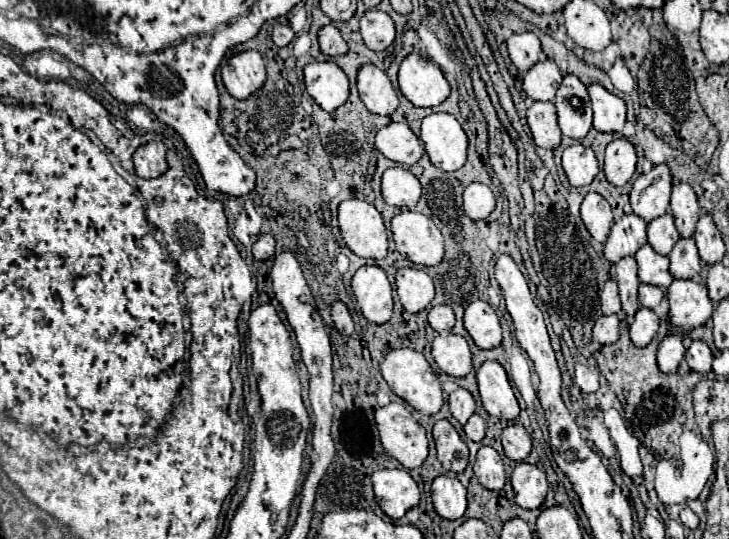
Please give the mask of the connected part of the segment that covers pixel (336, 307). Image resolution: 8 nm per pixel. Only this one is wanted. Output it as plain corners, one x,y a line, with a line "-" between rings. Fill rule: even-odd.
341,300
333,302
331,316
333,316
333,324
335,324
335,328
337,328
343,336
351,336
351,334
353,334
353,330
355,330
355,328
353,328
353,318
351,318
347,306
345,306

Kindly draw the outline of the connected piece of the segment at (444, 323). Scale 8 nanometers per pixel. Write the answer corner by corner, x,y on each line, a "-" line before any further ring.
435,306
431,308
427,322
437,332
449,332
455,326
455,312
449,306

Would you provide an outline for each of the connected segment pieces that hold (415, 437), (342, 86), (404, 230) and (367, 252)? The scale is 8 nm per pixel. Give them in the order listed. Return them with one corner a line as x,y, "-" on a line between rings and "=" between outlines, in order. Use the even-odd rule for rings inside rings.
391,402
375,412
381,444
407,470
419,468
427,458
425,428
403,406
=
313,62
303,72
307,92
325,112
333,112
347,102
349,78
335,62
=
403,210
391,220
397,250
417,266
437,266
443,260
443,236
423,214
=
345,200
339,204
339,230
349,246
361,258
385,258
389,240
377,208
365,200

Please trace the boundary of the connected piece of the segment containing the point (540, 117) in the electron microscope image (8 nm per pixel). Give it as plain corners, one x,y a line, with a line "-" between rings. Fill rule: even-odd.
533,102
527,110
527,124
533,132
533,140
537,146
547,150
559,146
561,132
553,102

